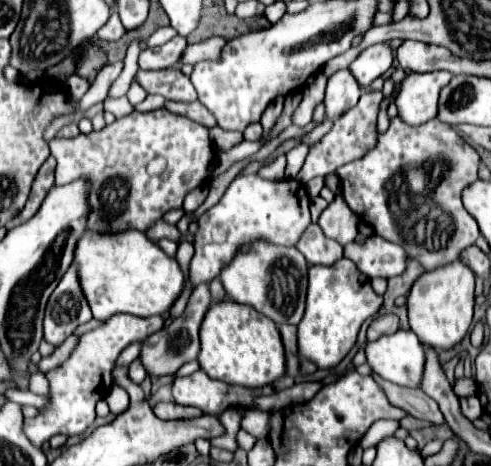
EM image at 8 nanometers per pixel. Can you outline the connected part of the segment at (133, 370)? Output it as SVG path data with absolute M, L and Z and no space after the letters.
M137 358L135 362L131 362L131 366L129 366L129 376L131 376L131 380L133 382L143 382L143 378L147 376L147 372L145 372L145 366L143 366L143 362Z

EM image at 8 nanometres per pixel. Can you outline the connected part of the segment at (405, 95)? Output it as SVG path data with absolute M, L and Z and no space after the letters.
M449 72L409 74L395 100L399 118L409 126L421 126L437 116L439 88L451 80Z

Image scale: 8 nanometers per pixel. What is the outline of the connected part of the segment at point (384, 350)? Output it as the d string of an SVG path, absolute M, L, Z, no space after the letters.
M397 330L395 334L381 336L375 342L367 342L367 364L383 378L399 386L407 388L419 388L423 370L425 370L425 346L421 344L419 336L413 330Z

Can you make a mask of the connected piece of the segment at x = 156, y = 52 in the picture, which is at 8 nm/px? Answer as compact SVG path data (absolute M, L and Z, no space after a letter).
M175 36L173 40L169 40L167 44L159 46L159 48L147 48L139 54L139 68L143 70L161 70L161 68L169 68L177 64L177 56L181 56L181 52L185 50L187 42L183 36Z

